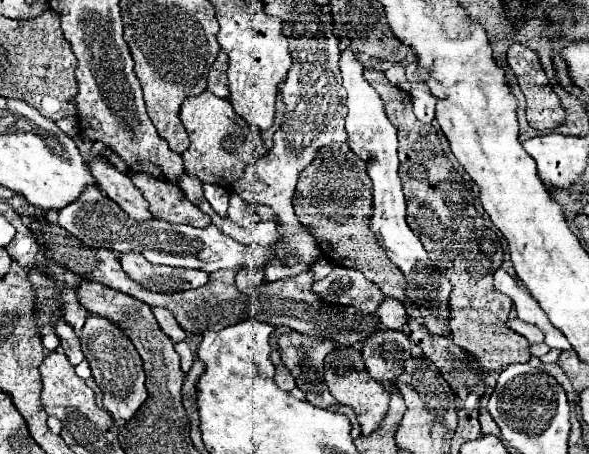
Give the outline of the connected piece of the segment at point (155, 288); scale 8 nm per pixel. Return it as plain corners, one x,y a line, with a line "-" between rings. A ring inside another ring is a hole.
139,252
121,254
119,264
131,280
139,282
151,292
161,292
161,294
173,294
173,292
199,288
207,282
207,276
209,276
207,272
201,272
201,270
149,264

